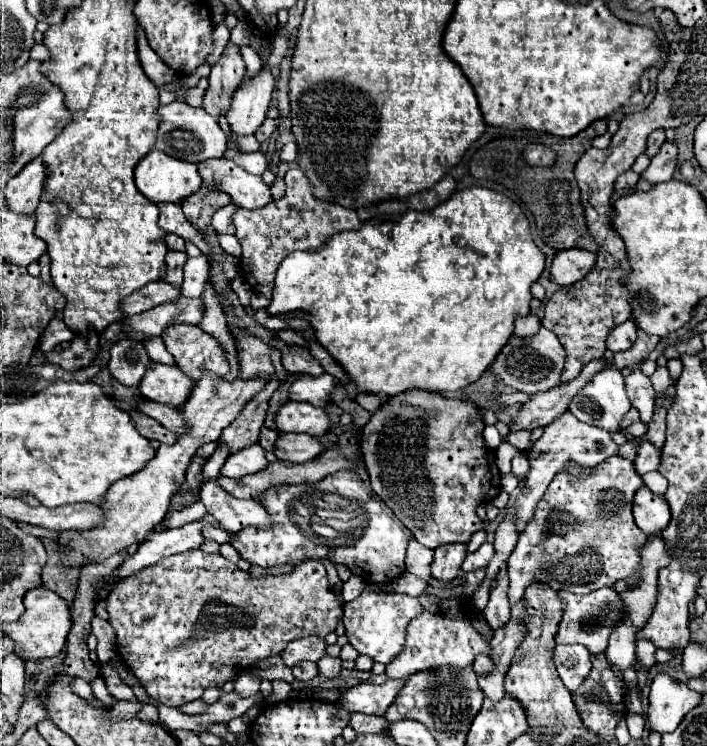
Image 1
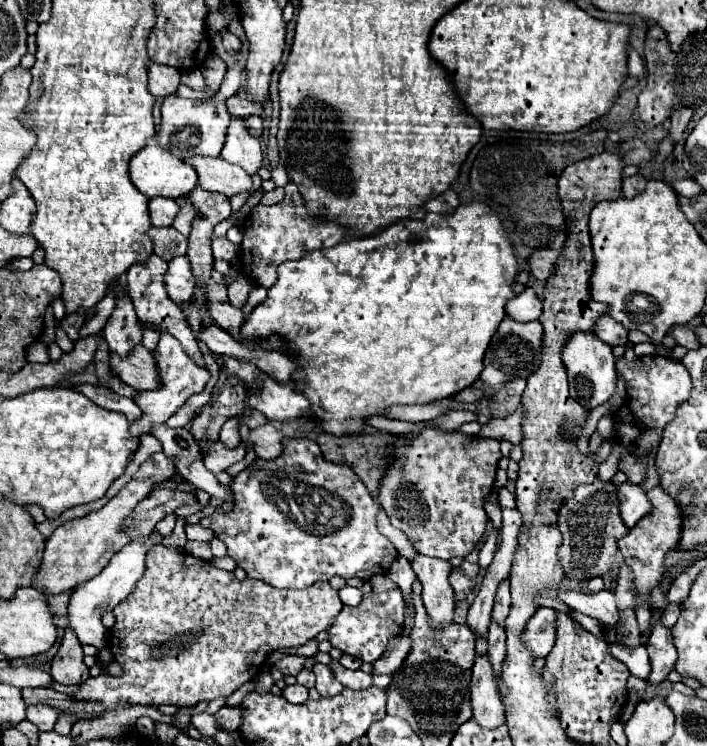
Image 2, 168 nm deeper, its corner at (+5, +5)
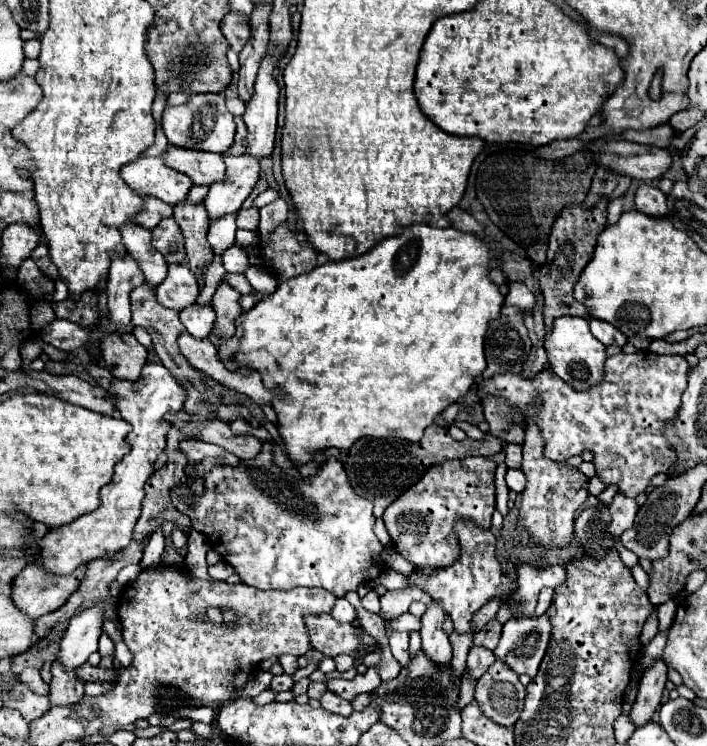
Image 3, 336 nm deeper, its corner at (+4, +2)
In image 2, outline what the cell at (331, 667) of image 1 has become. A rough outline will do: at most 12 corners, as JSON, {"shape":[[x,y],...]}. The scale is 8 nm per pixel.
{"shape":[[314,664],[316,690],[320,696],[342,692],[328,664]]}

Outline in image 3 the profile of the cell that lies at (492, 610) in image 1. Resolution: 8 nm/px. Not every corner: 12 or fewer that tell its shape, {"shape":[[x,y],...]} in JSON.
{"shape":[[501,661],[477,681],[487,719],[513,727],[525,687]]}

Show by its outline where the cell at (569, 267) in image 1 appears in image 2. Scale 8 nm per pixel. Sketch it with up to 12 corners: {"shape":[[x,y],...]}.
{"shape":[[534,250],[530,272],[548,280],[560,260],[558,250]]}

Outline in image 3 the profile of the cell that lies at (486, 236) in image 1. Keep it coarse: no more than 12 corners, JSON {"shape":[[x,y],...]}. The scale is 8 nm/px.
{"shape":[[471,233],[293,277],[217,357],[295,465],[421,439],[503,297]]}

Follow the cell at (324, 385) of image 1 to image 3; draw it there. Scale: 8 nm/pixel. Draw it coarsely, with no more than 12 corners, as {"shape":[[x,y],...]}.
{"shape":[[193,303],[179,311],[193,337],[209,339],[215,323],[211,305]]}

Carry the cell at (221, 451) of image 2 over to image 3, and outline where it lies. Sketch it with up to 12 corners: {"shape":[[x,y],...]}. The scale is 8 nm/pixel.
{"shape":[[183,439],[179,449],[187,467],[205,457],[221,457],[235,465],[239,459],[225,449],[197,439]]}

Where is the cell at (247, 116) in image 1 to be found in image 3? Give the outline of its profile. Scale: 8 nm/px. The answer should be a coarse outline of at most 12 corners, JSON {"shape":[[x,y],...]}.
{"shape":[[247,153],[225,155],[227,177],[203,201],[211,223],[237,213],[261,171]]}

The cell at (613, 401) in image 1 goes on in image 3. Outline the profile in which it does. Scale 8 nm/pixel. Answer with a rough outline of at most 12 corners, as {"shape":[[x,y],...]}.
{"shape":[[559,317],[543,347],[573,389],[603,381],[605,345],[585,317]]}

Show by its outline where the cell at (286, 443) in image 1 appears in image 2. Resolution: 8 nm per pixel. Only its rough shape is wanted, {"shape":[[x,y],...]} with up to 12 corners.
{"shape":[[272,424],[250,430],[256,456],[274,460],[284,434]]}

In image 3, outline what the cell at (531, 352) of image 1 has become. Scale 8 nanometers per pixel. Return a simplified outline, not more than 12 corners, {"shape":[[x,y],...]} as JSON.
{"shape":[[503,305],[485,335],[487,379],[521,373],[531,339],[521,309]]}

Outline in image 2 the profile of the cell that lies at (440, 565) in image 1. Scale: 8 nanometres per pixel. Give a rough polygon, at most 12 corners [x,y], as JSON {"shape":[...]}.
{"shape":[[418,554],[410,564],[422,582],[432,626],[450,624],[450,562]]}

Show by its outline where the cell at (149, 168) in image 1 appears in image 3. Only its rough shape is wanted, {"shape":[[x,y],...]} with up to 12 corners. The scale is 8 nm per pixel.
{"shape":[[139,157],[121,177],[141,197],[169,205],[185,201],[193,185],[161,157]]}

